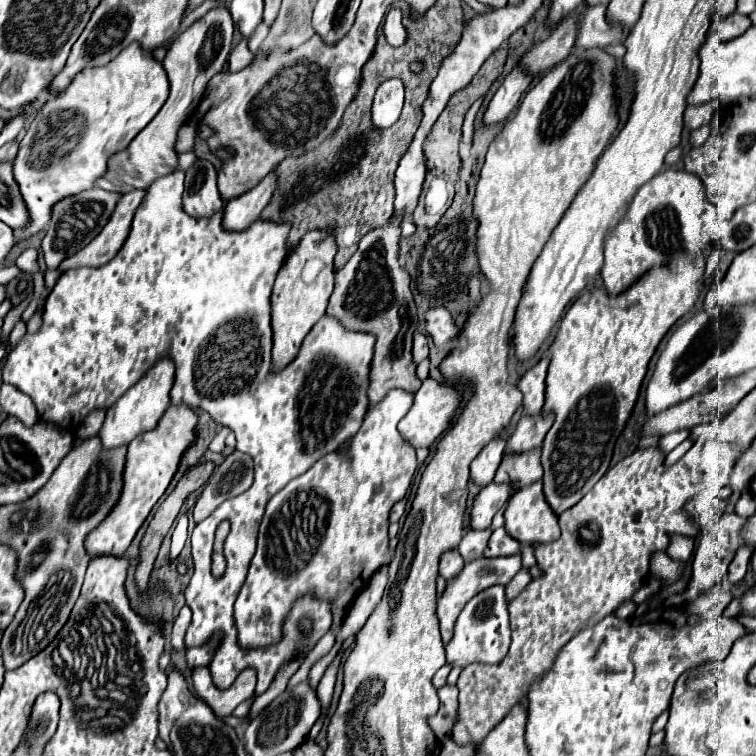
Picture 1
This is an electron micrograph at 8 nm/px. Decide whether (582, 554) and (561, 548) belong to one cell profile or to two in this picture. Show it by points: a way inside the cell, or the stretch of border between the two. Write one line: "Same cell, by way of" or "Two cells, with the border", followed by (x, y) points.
Same cell, by way of (570, 555)

